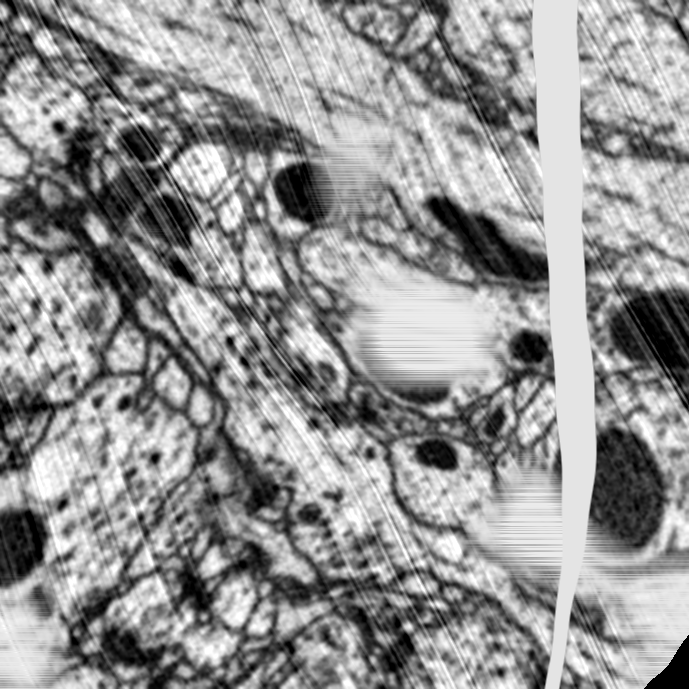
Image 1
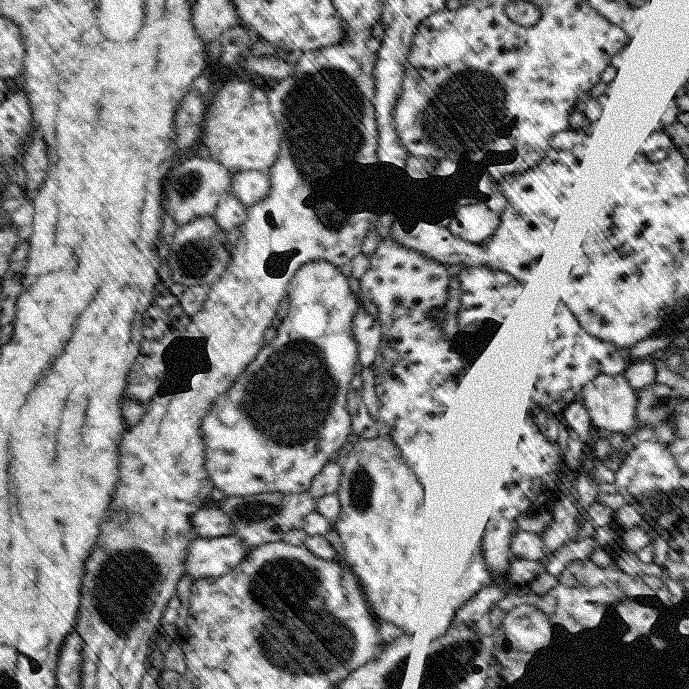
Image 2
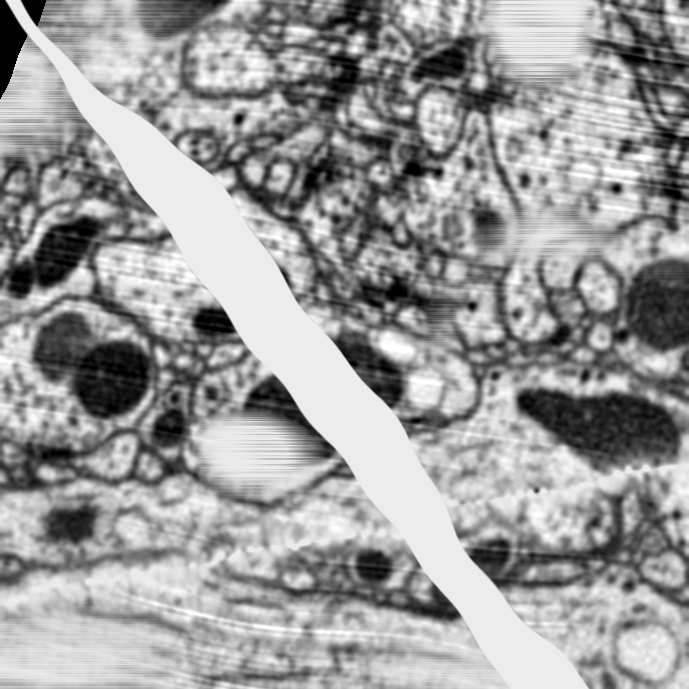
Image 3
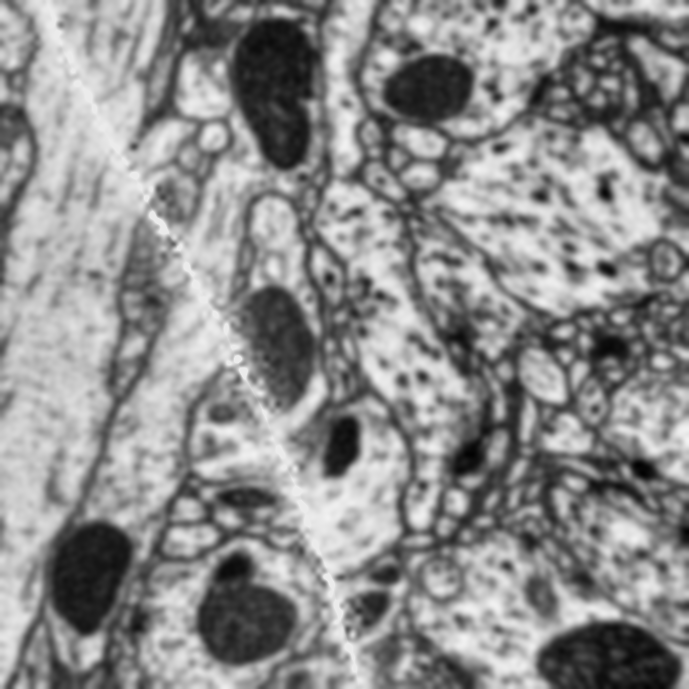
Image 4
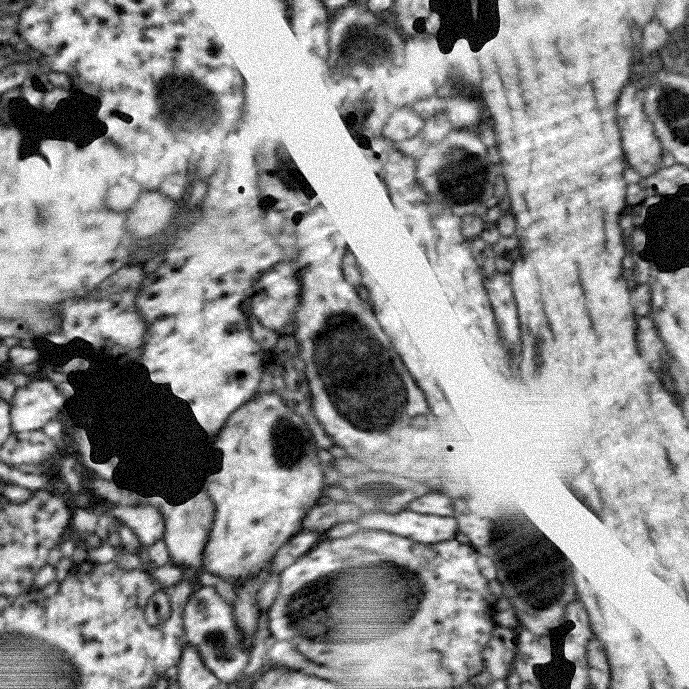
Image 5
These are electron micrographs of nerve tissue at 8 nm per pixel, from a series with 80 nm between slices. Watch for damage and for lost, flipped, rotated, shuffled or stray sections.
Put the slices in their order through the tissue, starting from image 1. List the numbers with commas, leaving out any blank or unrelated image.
1, 5, 4, 2, 3

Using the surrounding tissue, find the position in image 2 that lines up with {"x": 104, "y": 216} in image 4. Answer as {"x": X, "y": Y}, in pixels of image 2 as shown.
{"x": 128, "y": 228}

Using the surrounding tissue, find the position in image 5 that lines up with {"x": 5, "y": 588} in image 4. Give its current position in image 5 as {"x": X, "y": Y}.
{"x": 639, "y": 537}

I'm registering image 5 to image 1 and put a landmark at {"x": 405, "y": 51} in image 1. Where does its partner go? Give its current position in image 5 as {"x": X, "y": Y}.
{"x": 628, "y": 178}

